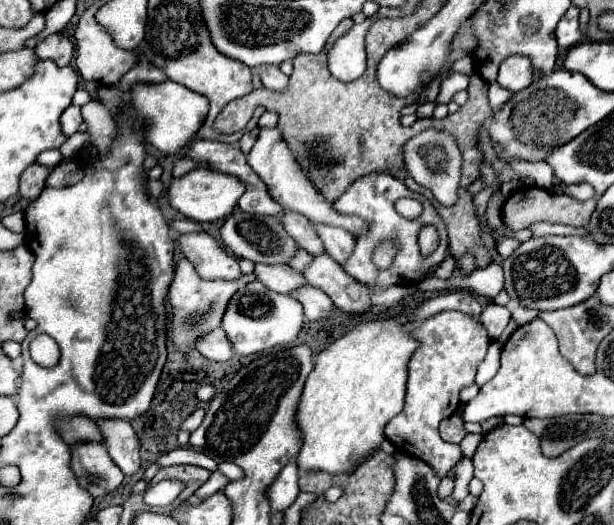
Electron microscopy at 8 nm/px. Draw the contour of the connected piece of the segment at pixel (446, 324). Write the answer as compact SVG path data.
M442 311L422 321L414 329L414 337L420 341L420 347L408 363L406 403L398 417L388 421L386 437L396 445L398 451L422 459L438 477L446 477L462 459L462 453L458 445L440 439L438 423L456 413L460 405L458 393L462 387L474 383L476 367L486 355L490 337L472 315L462 311Z

